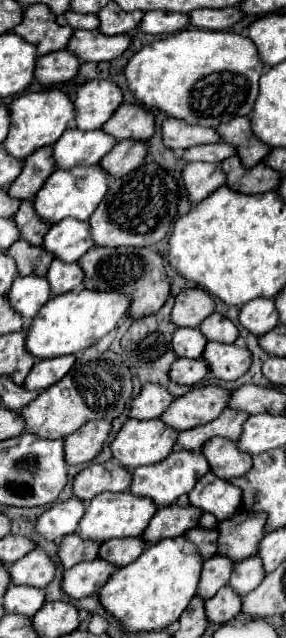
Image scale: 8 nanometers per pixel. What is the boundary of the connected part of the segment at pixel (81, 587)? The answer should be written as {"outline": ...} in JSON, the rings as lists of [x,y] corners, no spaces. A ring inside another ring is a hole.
{"outline":[[[101,558],[79,562],[73,568],[65,570],[63,590],[71,598],[91,596],[109,580],[113,570],[115,570],[115,566],[109,564],[107,560],[101,560]]]}

